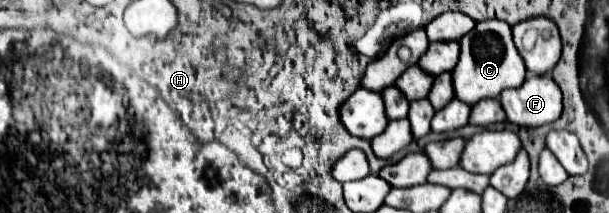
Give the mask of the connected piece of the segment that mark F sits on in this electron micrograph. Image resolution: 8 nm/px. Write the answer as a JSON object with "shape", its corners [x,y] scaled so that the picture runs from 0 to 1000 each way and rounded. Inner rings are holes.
{"shape":[[[865,352],[856,408],[829,418],[819,474],[833,531],[833,568],[859,596],[908,577],[924,521],[921,418],[905,352]]]}

